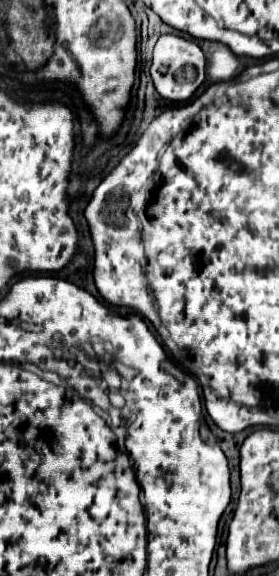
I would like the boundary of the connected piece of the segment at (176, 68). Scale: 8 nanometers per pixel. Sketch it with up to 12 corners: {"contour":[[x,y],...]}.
{"contour":[[161,36],[151,78],[157,92],[185,102],[205,80],[193,40]]}

